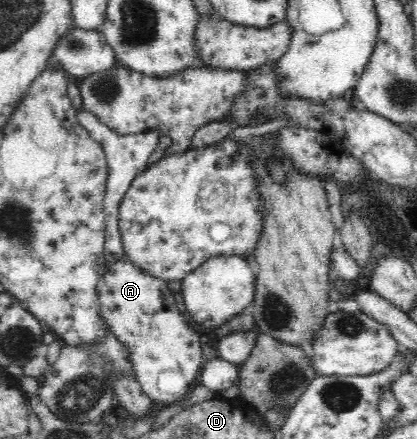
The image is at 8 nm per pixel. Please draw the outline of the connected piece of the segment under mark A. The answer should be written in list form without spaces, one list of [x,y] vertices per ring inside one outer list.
[[[128,257],[107,263],[104,274],[97,284],[98,304],[105,326],[122,345],[128,349],[133,374],[142,391],[152,401],[165,406],[181,402],[195,388],[202,369],[202,346],[199,332],[194,324],[182,317],[182,311],[175,301],[175,294],[168,288],[168,281],[153,277],[142,268],[134,265]]]

